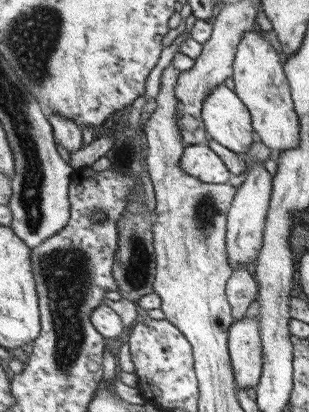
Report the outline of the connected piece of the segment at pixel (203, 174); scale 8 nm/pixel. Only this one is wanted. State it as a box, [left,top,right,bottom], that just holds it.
[183,145,229,185]

